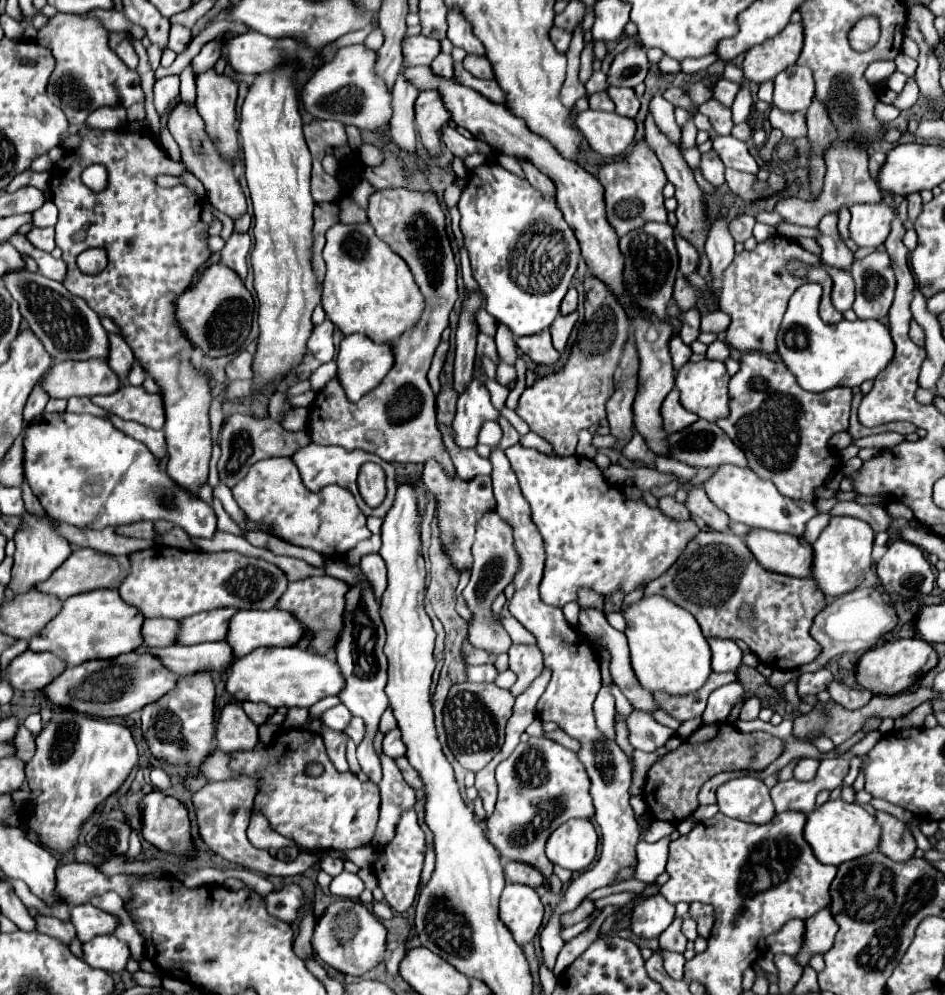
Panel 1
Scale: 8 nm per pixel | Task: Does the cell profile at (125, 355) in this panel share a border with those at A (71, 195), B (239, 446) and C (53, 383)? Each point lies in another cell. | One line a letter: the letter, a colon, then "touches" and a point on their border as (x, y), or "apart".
A: touches (129, 346)
B: apart
C: touches (113, 372)

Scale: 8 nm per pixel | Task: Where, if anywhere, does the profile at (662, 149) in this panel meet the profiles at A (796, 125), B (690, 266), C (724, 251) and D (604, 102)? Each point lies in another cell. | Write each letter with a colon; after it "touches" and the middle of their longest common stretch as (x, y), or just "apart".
A: apart
B: touches (694, 246)
C: touches (706, 256)
D: apart

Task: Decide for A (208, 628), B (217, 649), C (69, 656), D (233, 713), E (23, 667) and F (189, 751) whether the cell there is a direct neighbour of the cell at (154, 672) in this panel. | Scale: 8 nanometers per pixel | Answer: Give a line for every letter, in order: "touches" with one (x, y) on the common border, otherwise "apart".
A: apart
B: touches (159, 661)
C: touches (100, 658)
D: apart
E: touches (52, 680)
F: touches (161, 696)

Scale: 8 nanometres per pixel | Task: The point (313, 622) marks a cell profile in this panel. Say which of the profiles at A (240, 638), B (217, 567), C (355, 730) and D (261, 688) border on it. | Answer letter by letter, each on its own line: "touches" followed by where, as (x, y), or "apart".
A: touches (294, 616)
B: touches (282, 595)
C: apart
D: touches (318, 654)

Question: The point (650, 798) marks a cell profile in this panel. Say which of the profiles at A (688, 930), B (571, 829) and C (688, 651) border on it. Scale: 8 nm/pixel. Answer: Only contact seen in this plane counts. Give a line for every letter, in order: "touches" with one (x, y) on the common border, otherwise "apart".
A: apart
B: apart
C: apart

